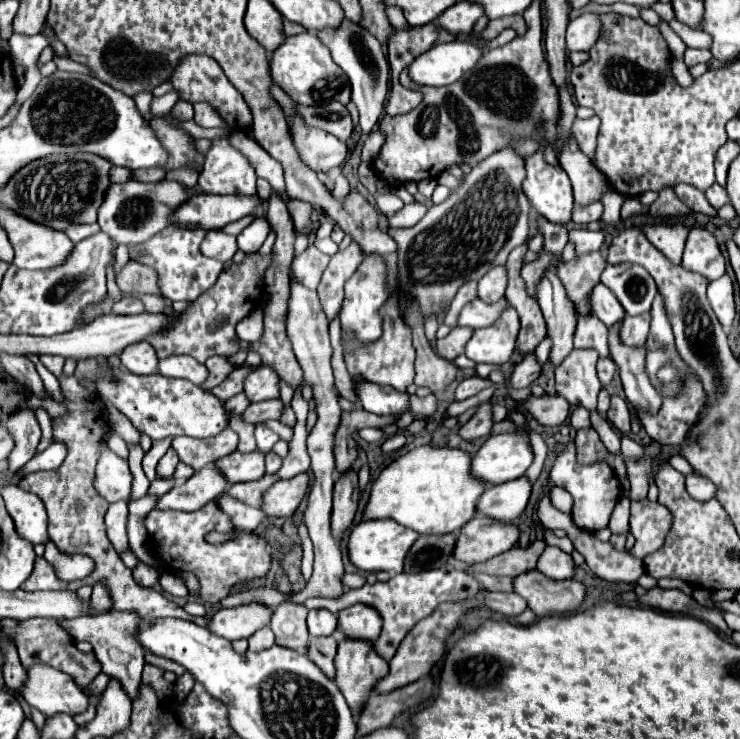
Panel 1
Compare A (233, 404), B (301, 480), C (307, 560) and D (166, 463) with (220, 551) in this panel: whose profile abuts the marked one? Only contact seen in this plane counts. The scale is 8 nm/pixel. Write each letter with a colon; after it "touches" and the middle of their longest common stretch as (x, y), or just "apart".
A: apart
B: apart
C: apart
D: apart

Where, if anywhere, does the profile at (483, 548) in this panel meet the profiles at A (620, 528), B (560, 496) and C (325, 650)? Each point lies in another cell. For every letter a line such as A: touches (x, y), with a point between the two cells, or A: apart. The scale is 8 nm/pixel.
A: apart
B: apart
C: apart

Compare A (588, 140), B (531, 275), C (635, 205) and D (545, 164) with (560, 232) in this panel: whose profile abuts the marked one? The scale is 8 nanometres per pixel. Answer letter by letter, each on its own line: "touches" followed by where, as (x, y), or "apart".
A: apart
B: touches (549, 253)
C: apart
D: touches (551, 221)

